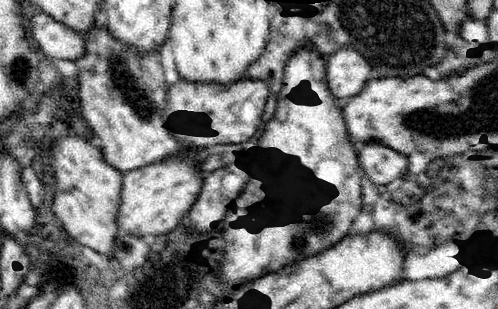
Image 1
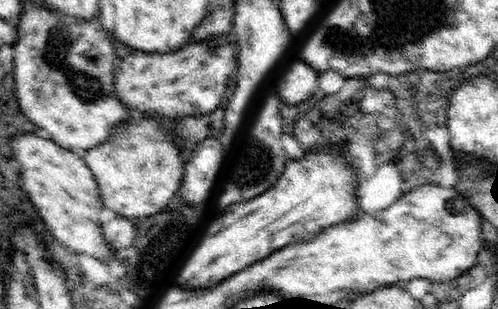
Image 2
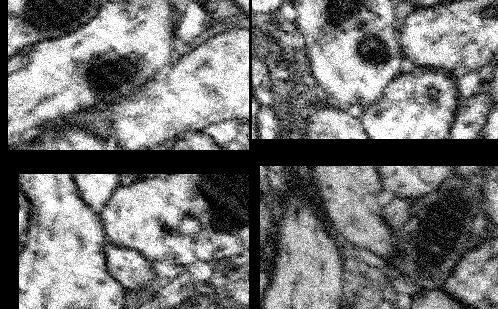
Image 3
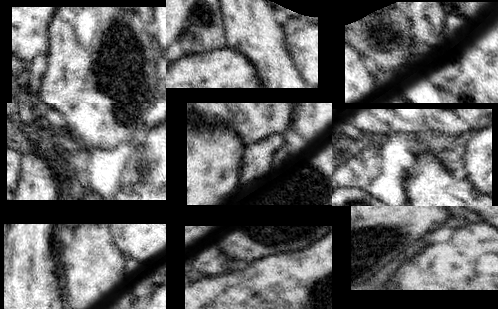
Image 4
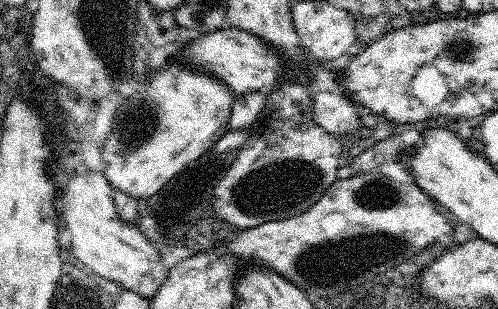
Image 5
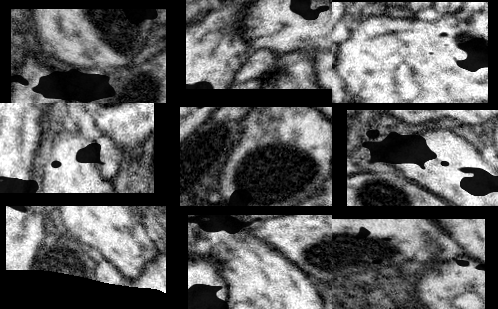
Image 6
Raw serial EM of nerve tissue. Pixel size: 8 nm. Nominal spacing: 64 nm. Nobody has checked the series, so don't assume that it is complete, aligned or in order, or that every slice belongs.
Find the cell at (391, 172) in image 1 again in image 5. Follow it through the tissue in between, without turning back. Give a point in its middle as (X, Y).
(336, 113)

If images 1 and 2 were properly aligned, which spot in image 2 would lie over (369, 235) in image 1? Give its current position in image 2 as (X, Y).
(305, 172)

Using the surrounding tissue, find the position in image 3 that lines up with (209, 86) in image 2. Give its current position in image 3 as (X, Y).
(480, 48)

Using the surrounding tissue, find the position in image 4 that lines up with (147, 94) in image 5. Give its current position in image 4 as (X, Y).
(153, 130)

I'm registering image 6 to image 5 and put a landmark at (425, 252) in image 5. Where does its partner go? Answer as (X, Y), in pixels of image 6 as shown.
(399, 260)

